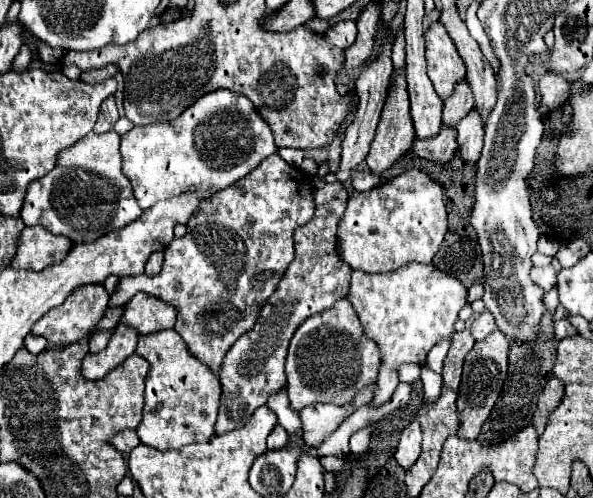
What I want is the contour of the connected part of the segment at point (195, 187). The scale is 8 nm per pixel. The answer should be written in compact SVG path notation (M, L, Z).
M225 89L199 97L177 119L135 125L129 133L121 135L123 173L135 189L135 199L141 209L189 191L205 195L207 199L249 175L249 171L275 151L273 131L257 115L253 103Z

